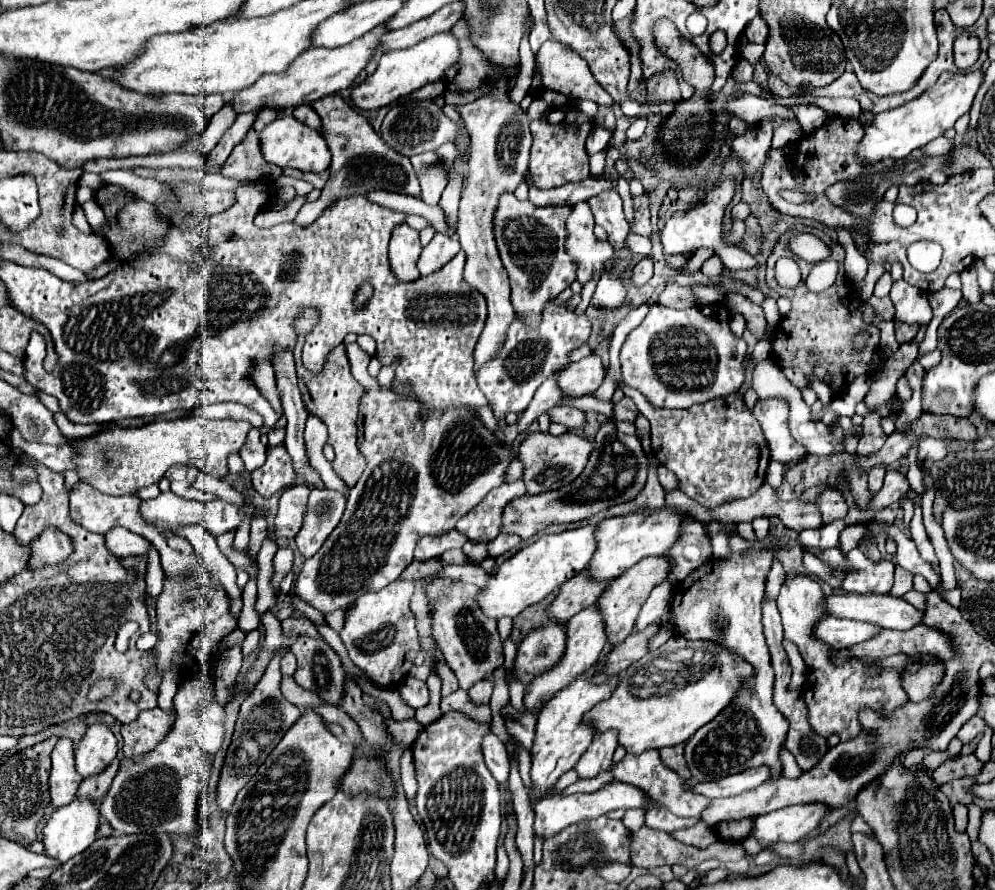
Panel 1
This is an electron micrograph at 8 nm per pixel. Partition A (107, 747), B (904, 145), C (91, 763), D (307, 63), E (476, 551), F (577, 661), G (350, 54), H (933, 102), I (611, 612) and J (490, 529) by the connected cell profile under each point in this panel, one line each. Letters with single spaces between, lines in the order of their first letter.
A C
B H
D G
E
F
I
J

